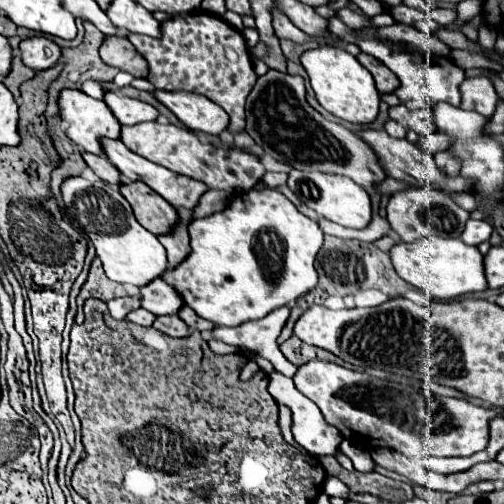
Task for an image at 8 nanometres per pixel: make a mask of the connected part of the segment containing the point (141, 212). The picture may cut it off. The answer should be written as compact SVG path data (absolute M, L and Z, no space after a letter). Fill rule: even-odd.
M129 183L121 185L121 195L129 201L135 219L153 235L171 233L171 229L179 223L177 209L171 209L163 197L159 197L155 191L151 191L143 183Z

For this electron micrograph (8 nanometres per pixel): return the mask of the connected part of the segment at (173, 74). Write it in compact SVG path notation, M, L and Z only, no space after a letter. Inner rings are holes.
M187 13L171 21L161 23L161 39L141 37L129 33L133 47L149 63L149 81L157 89L167 91L189 91L209 97L213 103L221 105L229 117L231 133L245 129L245 99L257 81L253 71L245 39L237 29L227 25L221 17L209 13Z

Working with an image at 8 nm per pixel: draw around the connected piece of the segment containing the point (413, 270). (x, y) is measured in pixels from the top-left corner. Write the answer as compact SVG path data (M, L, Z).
M425 237L415 243L397 243L389 255L397 275L409 285L421 289L429 299L453 299L487 289L483 255L477 247L465 245L461 239Z

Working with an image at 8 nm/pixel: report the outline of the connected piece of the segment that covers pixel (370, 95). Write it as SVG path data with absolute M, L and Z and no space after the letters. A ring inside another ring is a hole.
M321 45L317 49L305 51L301 55L301 63L307 69L315 97L325 111L353 125L369 125L377 119L381 97L375 89L373 75L343 47Z

